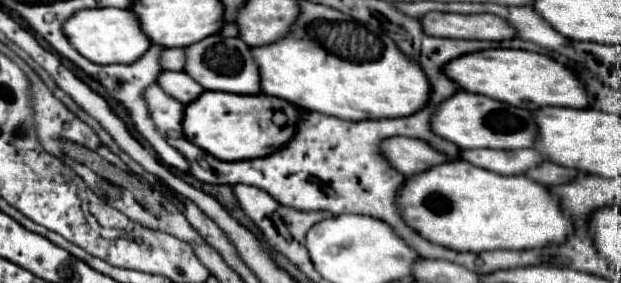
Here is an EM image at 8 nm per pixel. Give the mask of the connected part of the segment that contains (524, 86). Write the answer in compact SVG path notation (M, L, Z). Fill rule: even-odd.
M491 48L475 54L463 54L463 58L455 58L455 62L451 62L451 66L447 66L443 74L447 74L447 78L455 78L455 82L459 82L459 88L463 92L495 98L499 102L507 102L517 108L527 110L535 110L541 106L589 108L591 104L591 96L569 68L557 64L549 56L535 52Z

